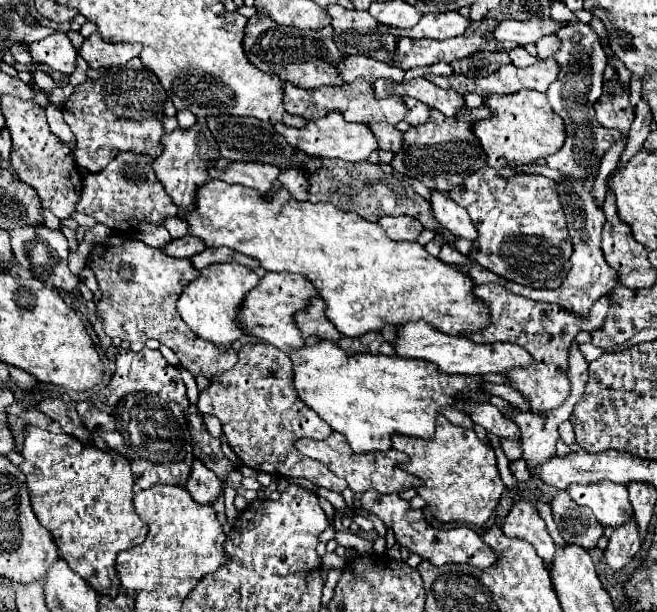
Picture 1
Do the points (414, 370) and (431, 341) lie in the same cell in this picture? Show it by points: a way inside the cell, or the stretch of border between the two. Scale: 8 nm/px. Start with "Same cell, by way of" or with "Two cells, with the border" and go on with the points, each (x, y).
Two cells, with the border (393, 354), (398, 357), (435, 363), (438, 371), (446, 375), (481, 376)

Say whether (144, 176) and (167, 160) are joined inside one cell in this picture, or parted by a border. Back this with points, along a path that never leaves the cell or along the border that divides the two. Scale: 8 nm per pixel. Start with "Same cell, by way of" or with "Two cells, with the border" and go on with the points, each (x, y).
Two cells, with the border (154, 159), (152, 167), (156, 177), (181, 211)

